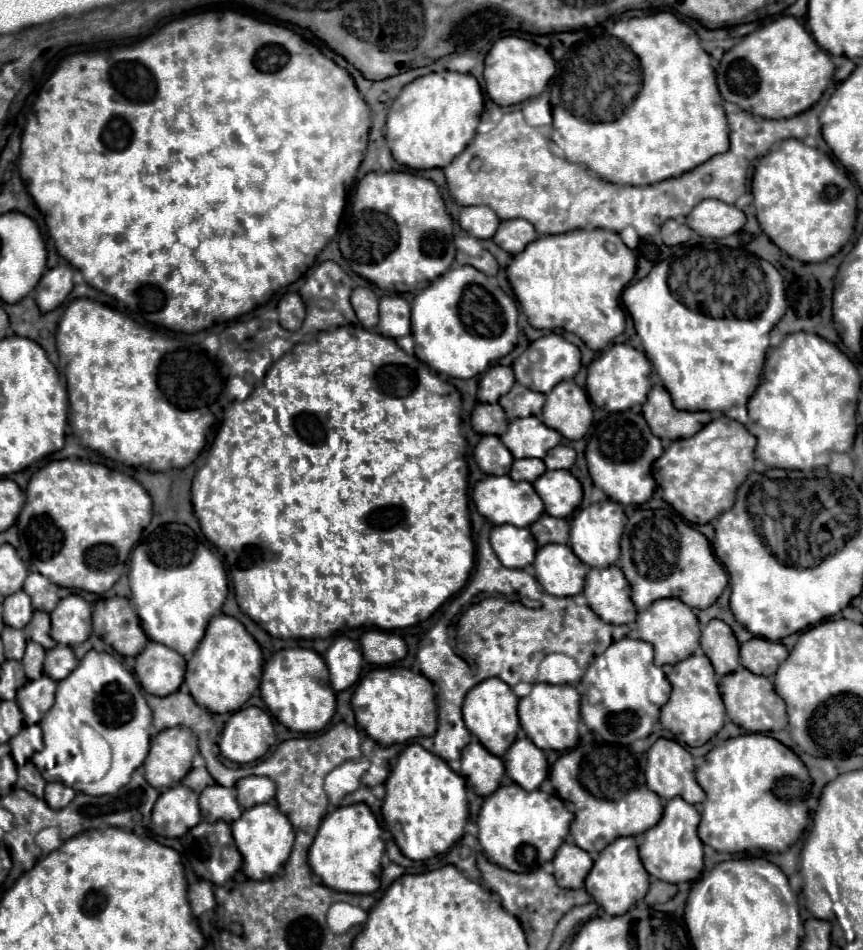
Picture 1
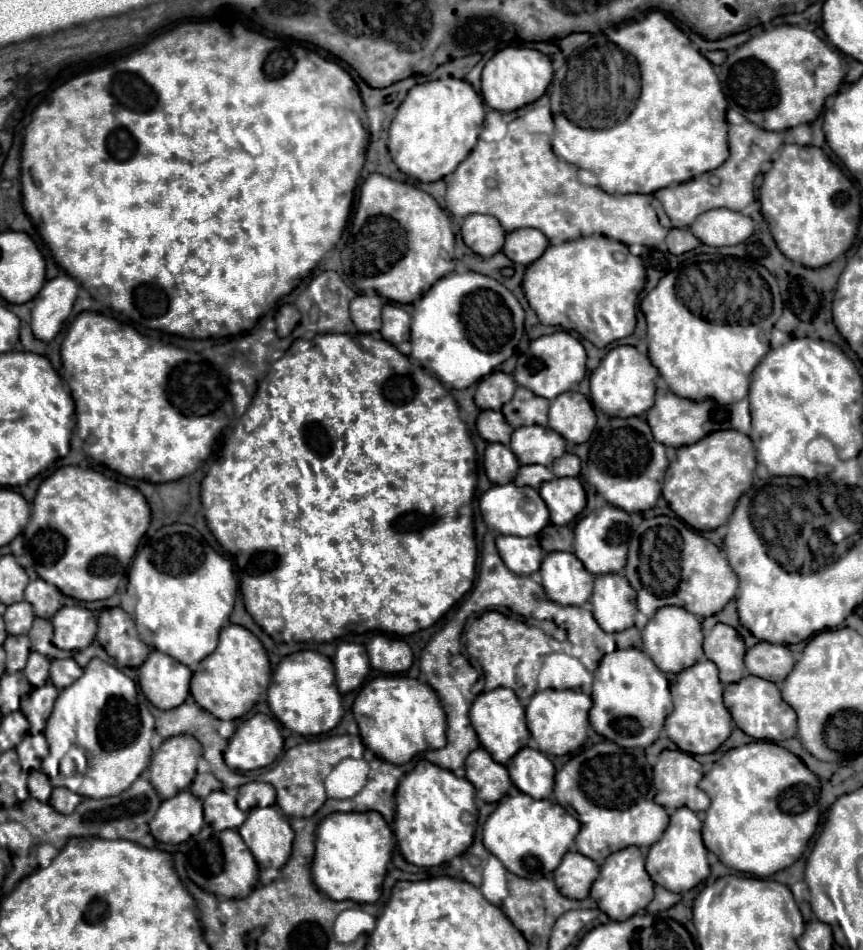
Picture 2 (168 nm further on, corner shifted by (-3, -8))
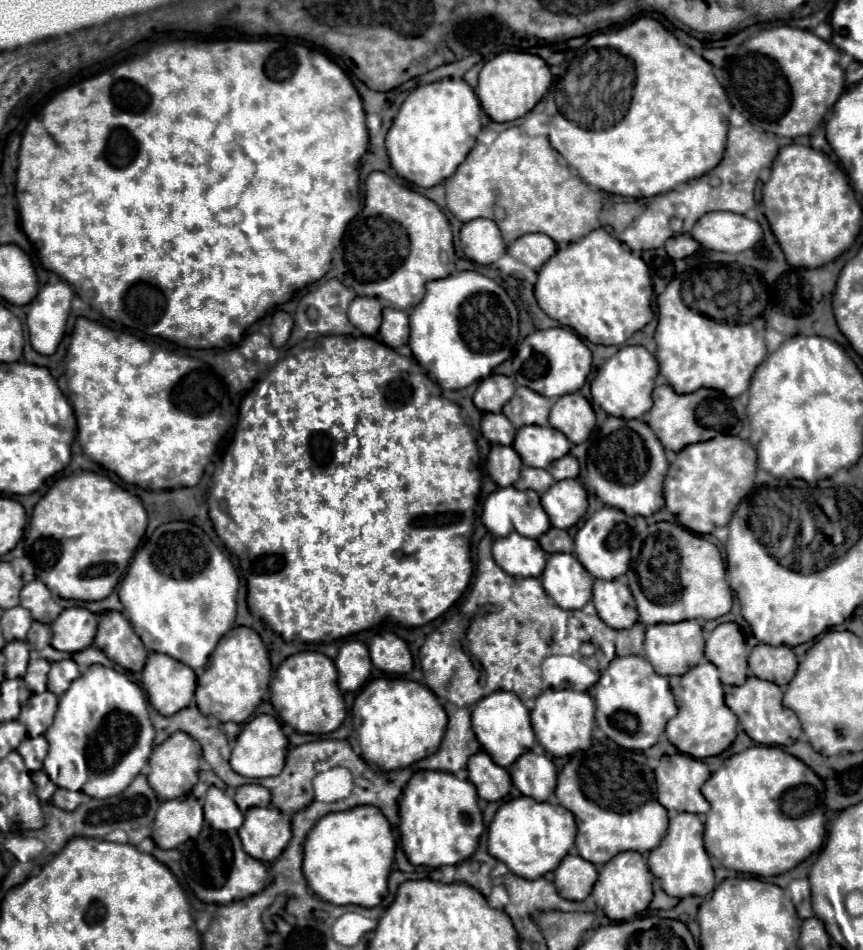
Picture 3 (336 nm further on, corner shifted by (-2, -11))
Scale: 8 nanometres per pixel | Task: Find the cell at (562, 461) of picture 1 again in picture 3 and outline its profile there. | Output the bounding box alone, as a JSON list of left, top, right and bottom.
[548,455,578,481]

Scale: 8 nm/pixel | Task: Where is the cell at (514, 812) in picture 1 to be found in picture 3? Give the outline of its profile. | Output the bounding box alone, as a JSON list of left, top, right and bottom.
[488,797,576,879]

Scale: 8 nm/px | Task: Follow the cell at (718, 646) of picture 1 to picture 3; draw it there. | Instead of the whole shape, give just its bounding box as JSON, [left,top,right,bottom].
[706,623,748,685]

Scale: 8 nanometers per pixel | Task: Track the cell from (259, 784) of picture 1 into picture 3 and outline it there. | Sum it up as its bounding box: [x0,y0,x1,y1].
[234,785,270,813]

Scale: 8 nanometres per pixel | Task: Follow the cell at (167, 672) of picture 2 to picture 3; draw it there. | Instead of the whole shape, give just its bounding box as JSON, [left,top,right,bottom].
[142,653,196,715]

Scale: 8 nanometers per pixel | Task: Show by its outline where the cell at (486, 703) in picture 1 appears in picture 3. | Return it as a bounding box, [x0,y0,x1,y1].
[472,691,534,767]

